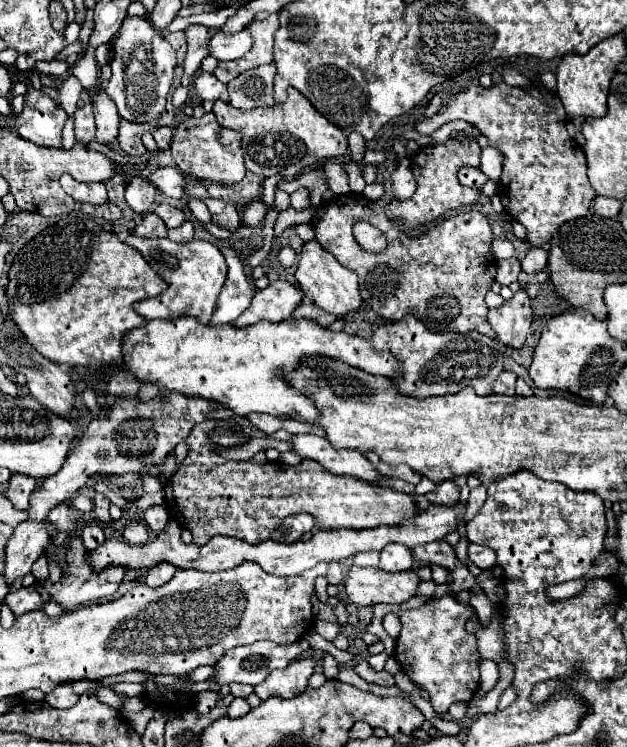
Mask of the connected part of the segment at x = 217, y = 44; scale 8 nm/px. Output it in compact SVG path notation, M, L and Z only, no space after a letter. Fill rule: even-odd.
M248 29L234 33L234 35L212 33L210 41L208 41L208 53L212 57L216 57L218 61L240 59L248 53L250 47L252 47L252 35L248 33Z

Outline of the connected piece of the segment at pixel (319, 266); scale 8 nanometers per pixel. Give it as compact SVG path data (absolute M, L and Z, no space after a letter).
M310 241L302 249L298 271L296 271L296 281L298 281L298 287L302 289L302 293L316 307L320 307L326 313L332 313L336 317L344 317L344 315L356 313L362 307L362 297L358 293L358 275L352 273L350 269L342 267L336 261L336 257L332 257L332 253L328 253L326 249L322 249L318 245L318 241Z

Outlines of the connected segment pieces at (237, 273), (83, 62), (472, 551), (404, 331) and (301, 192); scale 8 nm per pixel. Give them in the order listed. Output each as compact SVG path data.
M222 245L222 253L228 263L228 279L224 283L224 289L220 291L212 321L208 325L232 323L236 317L240 317L240 313L244 313L244 309L248 309L248 305L252 301L252 293L256 291L250 285L250 281L246 279L244 269L240 267L244 264L241 259L238 259L234 249L230 249L228 245Z
M86 51L86 55L82 59L76 61L74 69L72 69L72 75L78 77L78 81L82 83L82 87L90 93L92 101L94 101L94 95L96 95L96 81L98 81L98 75L96 75L96 61L94 61L94 51Z
M472 543L470 549L468 549L468 557L480 569L492 569L496 565L496 553L490 547L484 547L484 545Z
M408 315L400 321L380 325L372 335L376 351L390 351L396 359L404 359L404 371L392 381L398 383L398 393L414 397L458 393L464 387L474 387L478 395L490 395L496 375L502 371L502 351L496 339L480 333L432 333L416 317Z
M298 189L298 191L294 191L290 197L292 197L292 207L294 207L296 211L302 211L302 209L308 209L308 207L310 207L308 189Z

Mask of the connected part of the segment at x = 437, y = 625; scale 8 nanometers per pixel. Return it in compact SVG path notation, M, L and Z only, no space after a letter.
M454 595L434 597L418 609L400 613L402 631L396 639L394 657L410 681L430 693L432 707L438 715L446 713L456 701L468 703L478 691L482 657L476 635L466 629L468 619L474 615L472 605L460 603Z

